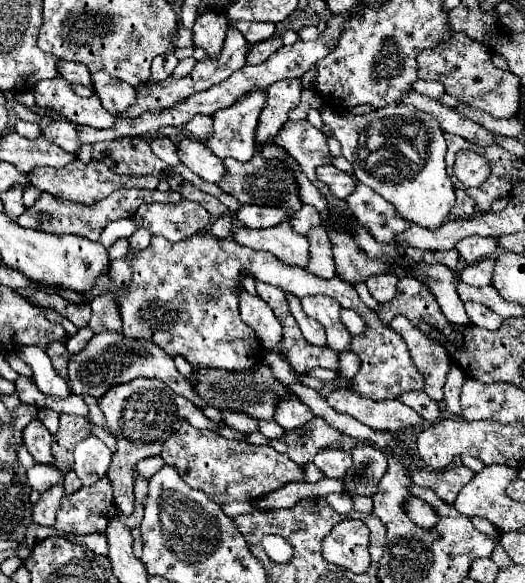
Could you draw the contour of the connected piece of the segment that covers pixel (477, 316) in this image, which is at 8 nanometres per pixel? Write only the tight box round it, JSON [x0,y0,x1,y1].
[465,303,503,331]

